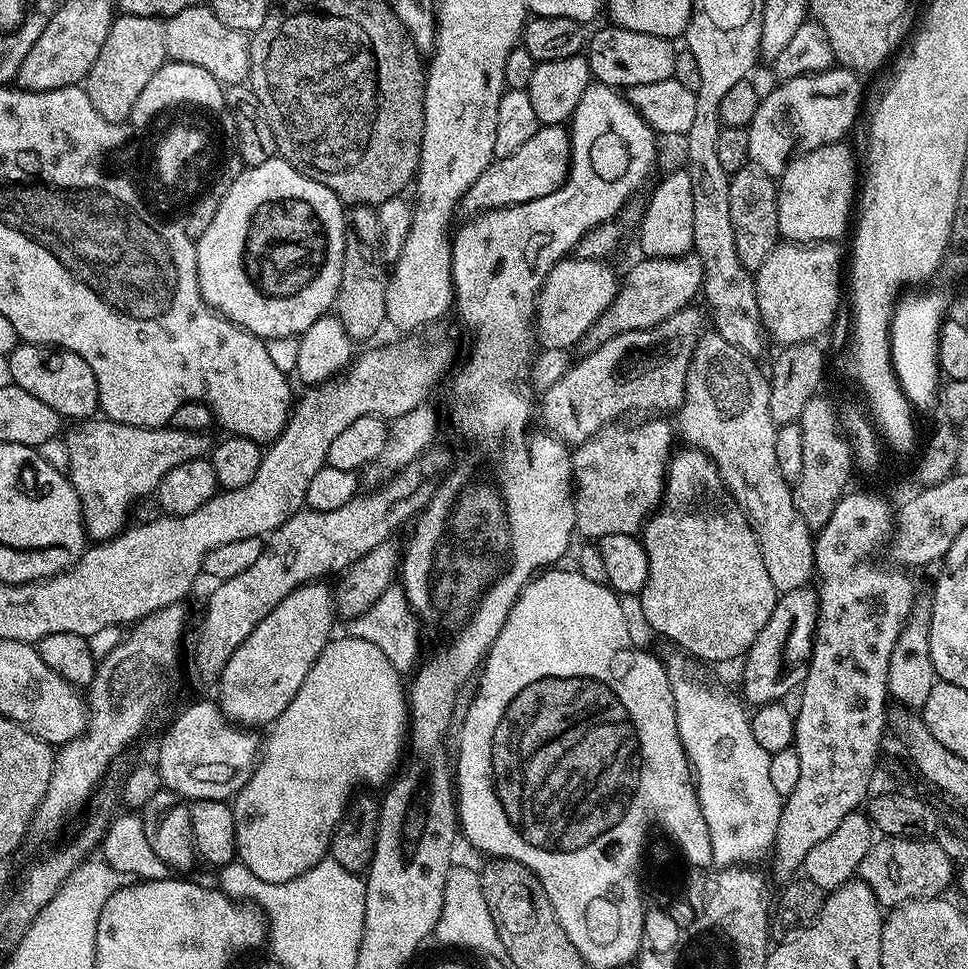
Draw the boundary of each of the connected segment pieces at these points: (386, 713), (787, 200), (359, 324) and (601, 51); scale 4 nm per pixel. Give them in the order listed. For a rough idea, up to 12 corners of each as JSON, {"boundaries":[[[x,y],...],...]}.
{"boundaries":[[[329,639],[231,801],[239,863],[329,855],[406,752],[401,673]],[[847,143],[797,155],[778,178],[794,244],[839,241],[858,192]],[[349,207],[334,305],[353,342],[385,327],[376,208]],[[615,26],[586,40],[599,83],[627,90],[674,74],[666,36]]]}

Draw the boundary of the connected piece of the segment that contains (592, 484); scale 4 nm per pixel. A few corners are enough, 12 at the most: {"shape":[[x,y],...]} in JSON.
{"shape":[[612,426],[572,452],[576,532],[636,536],[672,428]]}

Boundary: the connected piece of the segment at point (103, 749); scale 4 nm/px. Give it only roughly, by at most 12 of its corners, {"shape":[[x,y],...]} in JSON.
{"shape":[[183,603],[99,657],[88,729],[59,745],[35,831],[56,832],[167,702]]}

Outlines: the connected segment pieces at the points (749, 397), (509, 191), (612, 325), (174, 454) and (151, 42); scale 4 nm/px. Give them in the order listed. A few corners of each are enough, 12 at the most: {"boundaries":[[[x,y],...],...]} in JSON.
{"boundaries":[[[701,335],[687,443],[747,514],[777,593],[809,587],[813,533],[774,455],[769,379]],[[541,126],[493,159],[460,208],[479,214],[554,194],[568,179],[572,137]],[[694,254],[640,258],[585,349],[652,328],[704,287]],[[92,418],[68,436],[66,475],[96,542],[209,437]],[[117,15],[82,81],[125,123],[167,60],[160,16]]]}

